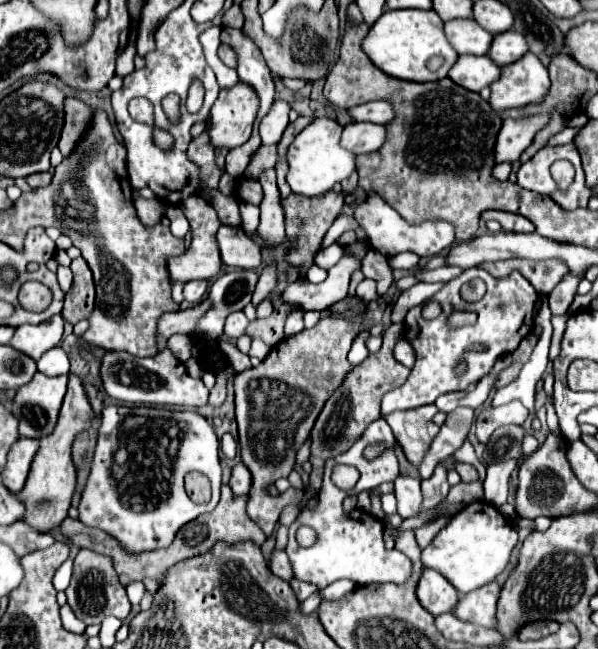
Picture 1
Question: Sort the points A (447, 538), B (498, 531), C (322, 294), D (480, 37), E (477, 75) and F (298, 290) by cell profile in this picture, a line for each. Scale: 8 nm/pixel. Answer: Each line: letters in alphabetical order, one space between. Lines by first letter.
A B
C F
D
E

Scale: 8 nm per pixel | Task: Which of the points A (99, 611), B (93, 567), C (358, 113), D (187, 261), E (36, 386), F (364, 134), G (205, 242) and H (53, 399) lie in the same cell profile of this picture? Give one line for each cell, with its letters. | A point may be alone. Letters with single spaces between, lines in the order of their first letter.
A B
C
D G
E H
F

